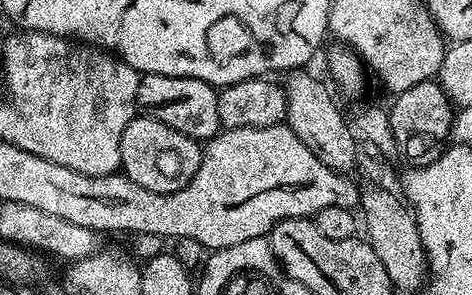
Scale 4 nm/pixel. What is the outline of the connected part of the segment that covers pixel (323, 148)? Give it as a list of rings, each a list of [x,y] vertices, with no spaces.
[[[303,68],[293,69],[286,75],[287,82],[282,83],[282,88],[287,93],[286,125],[298,136],[301,144],[305,144],[305,148],[309,148],[309,152],[313,152],[313,156],[317,156],[317,160],[325,164],[325,168],[351,172],[351,169],[354,166],[356,169],[357,166],[357,154],[355,158],[357,135],[352,123],[348,119],[346,122],[342,112],[335,107],[328,83],[318,82],[313,75],[306,74],[307,72]]]

